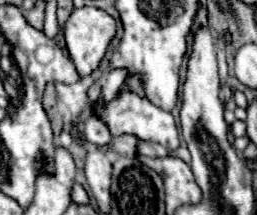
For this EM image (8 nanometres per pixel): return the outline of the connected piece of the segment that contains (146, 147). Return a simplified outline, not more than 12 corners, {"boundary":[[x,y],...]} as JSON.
{"boundary":[[141,142],[137,152],[157,158],[167,156],[167,148],[155,142]]}

